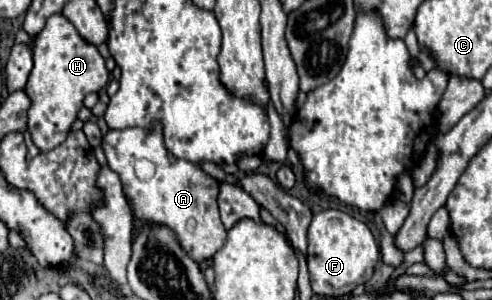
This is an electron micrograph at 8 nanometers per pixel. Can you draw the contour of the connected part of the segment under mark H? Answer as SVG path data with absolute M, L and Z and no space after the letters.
M48 17L46 27L34 39L34 67L24 87L32 99L32 107L28 111L28 131L34 145L42 153L60 145L76 121L78 111L84 105L84 97L92 91L100 91L108 79L110 73L98 49L88 45L66 17Z

